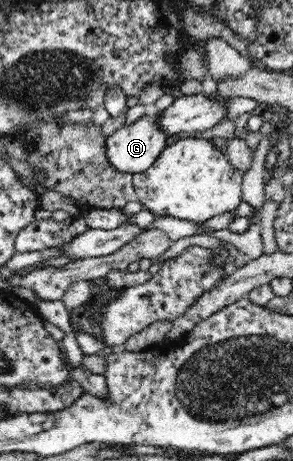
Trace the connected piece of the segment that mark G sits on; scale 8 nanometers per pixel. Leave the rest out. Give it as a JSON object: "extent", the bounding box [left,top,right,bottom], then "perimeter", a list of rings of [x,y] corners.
{"extent":[105,115,168,173],"perimeter":[[[144,115],[105,140],[105,155],[120,173],[145,172],[162,154],[168,136],[158,130],[155,116]]]}

